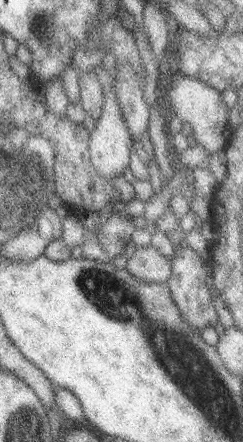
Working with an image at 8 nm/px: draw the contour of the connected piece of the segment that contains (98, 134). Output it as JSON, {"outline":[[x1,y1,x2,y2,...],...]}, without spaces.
{"outline":[[107,84,107,86,109,88,105,88,105,92,102,94,101,114,94,121,87,144,91,166,103,180,120,176,122,170,128,165,129,153,133,152,133,138,129,136,128,129,125,127,120,108,116,103,114,88,111,88,111,84]]}

